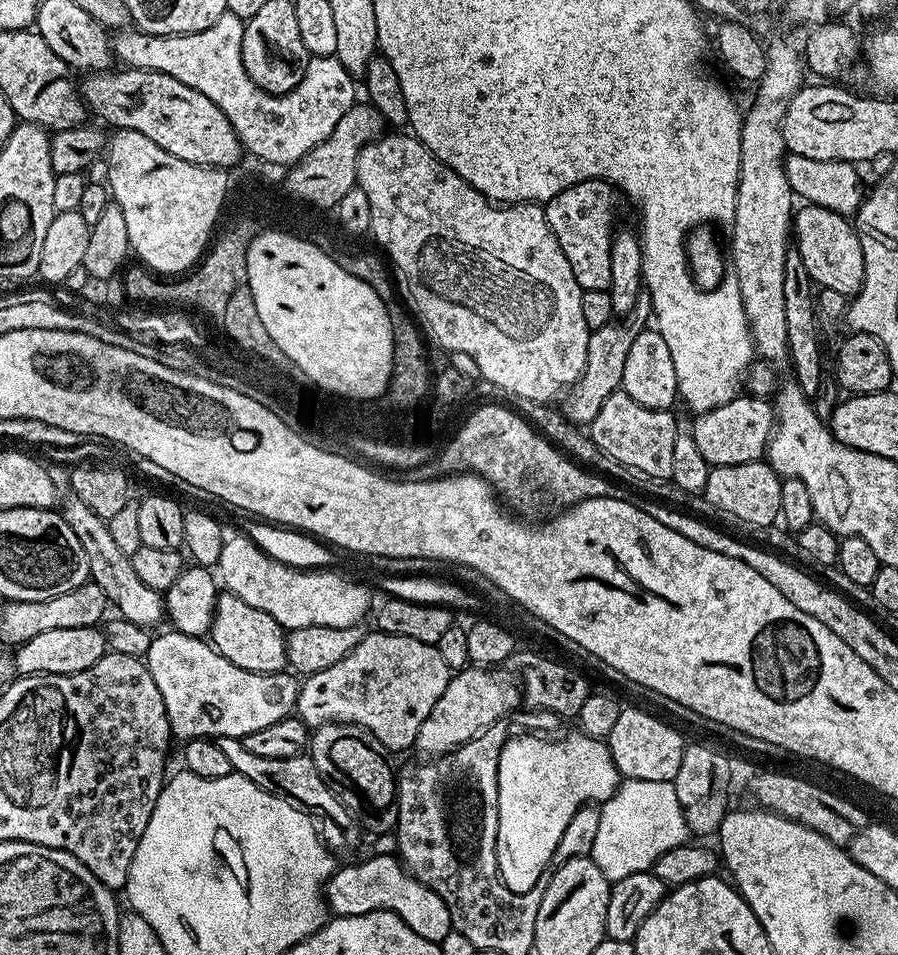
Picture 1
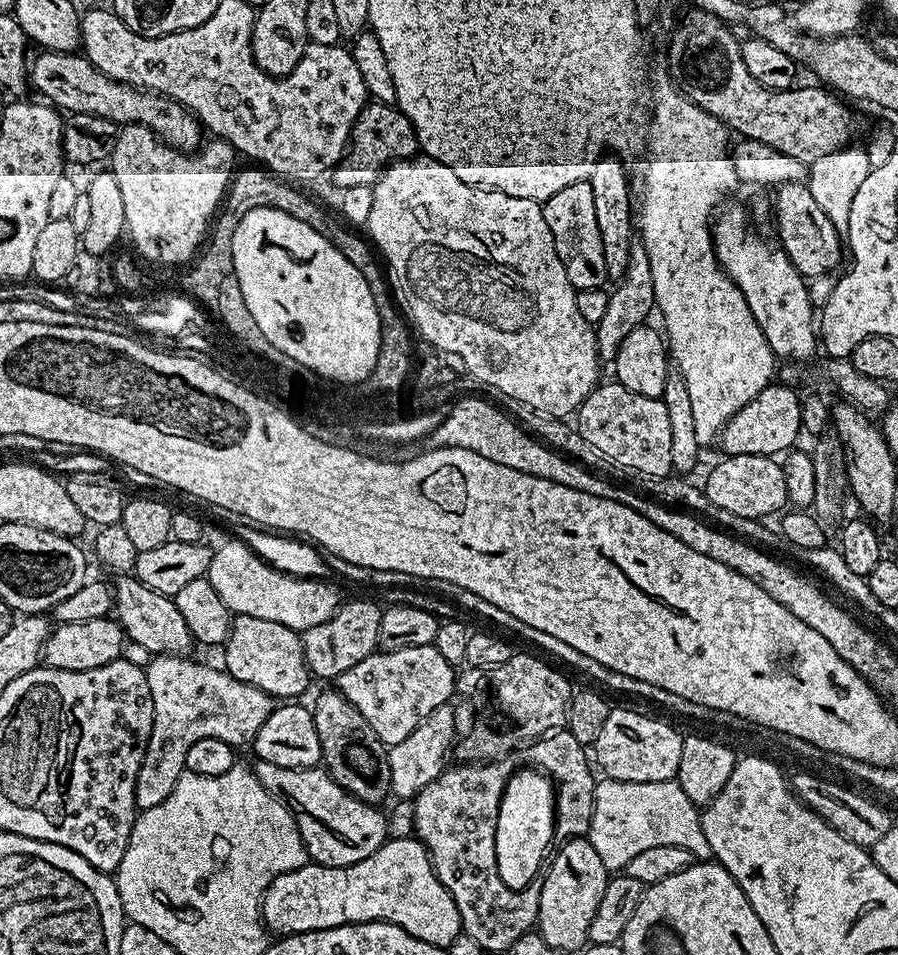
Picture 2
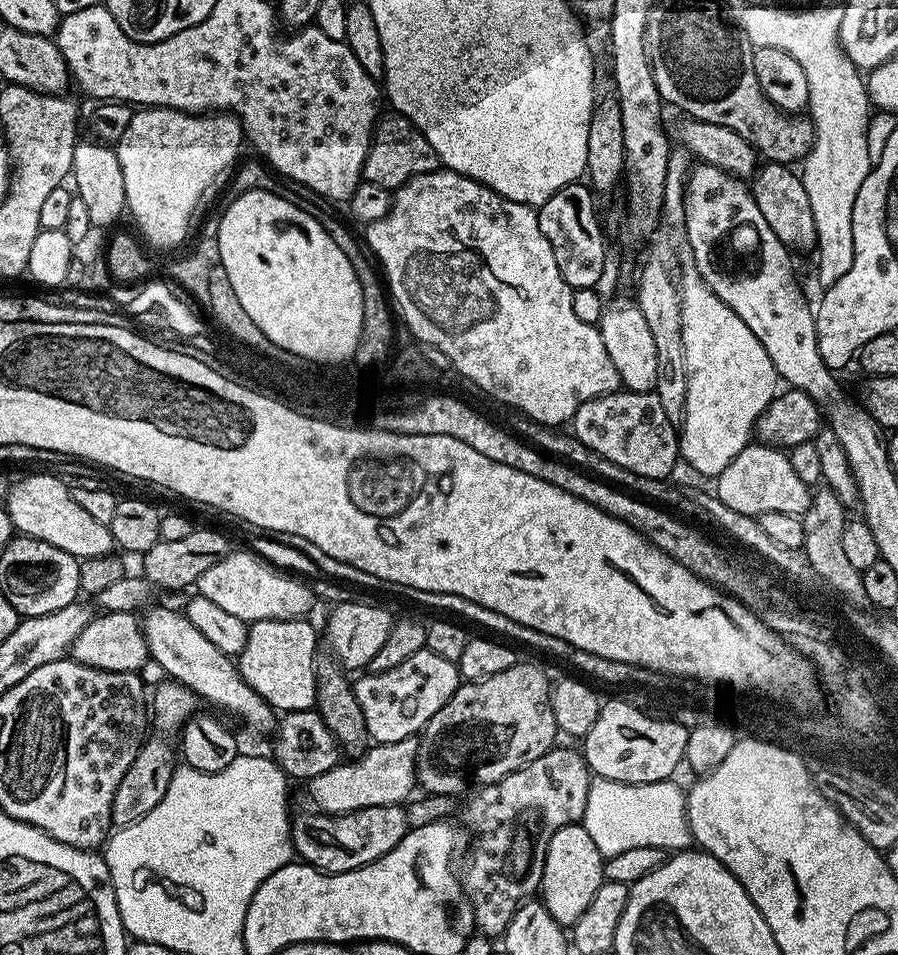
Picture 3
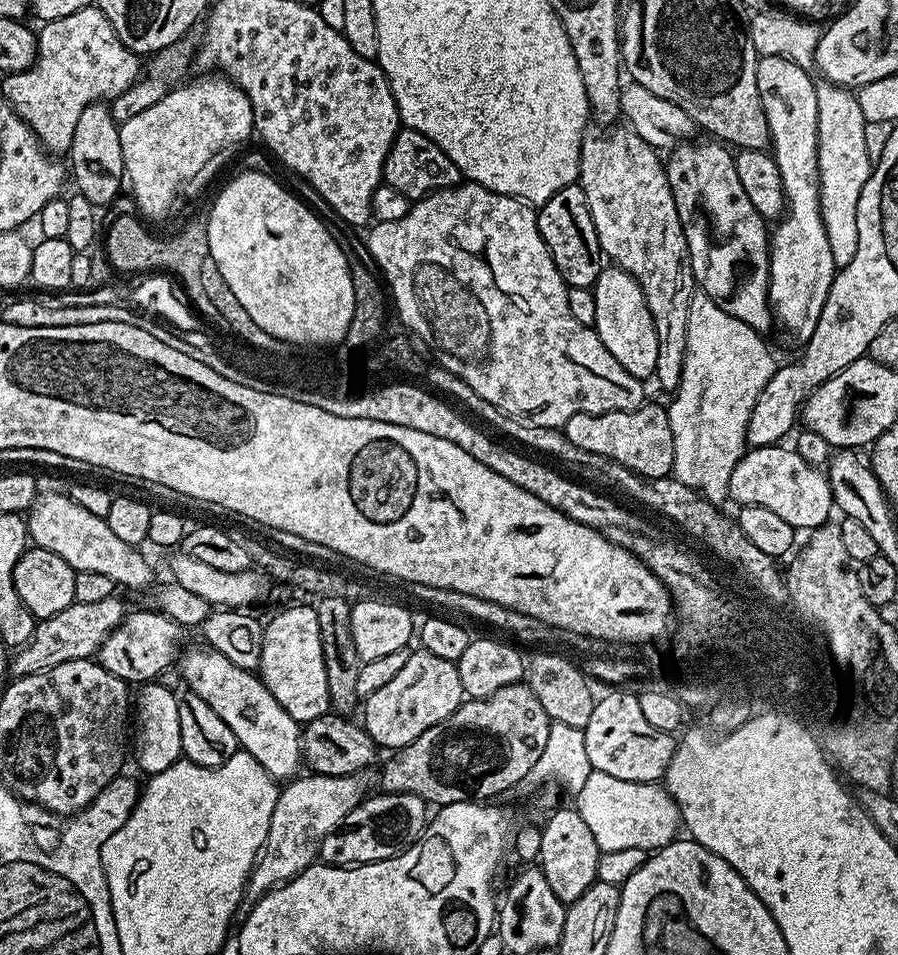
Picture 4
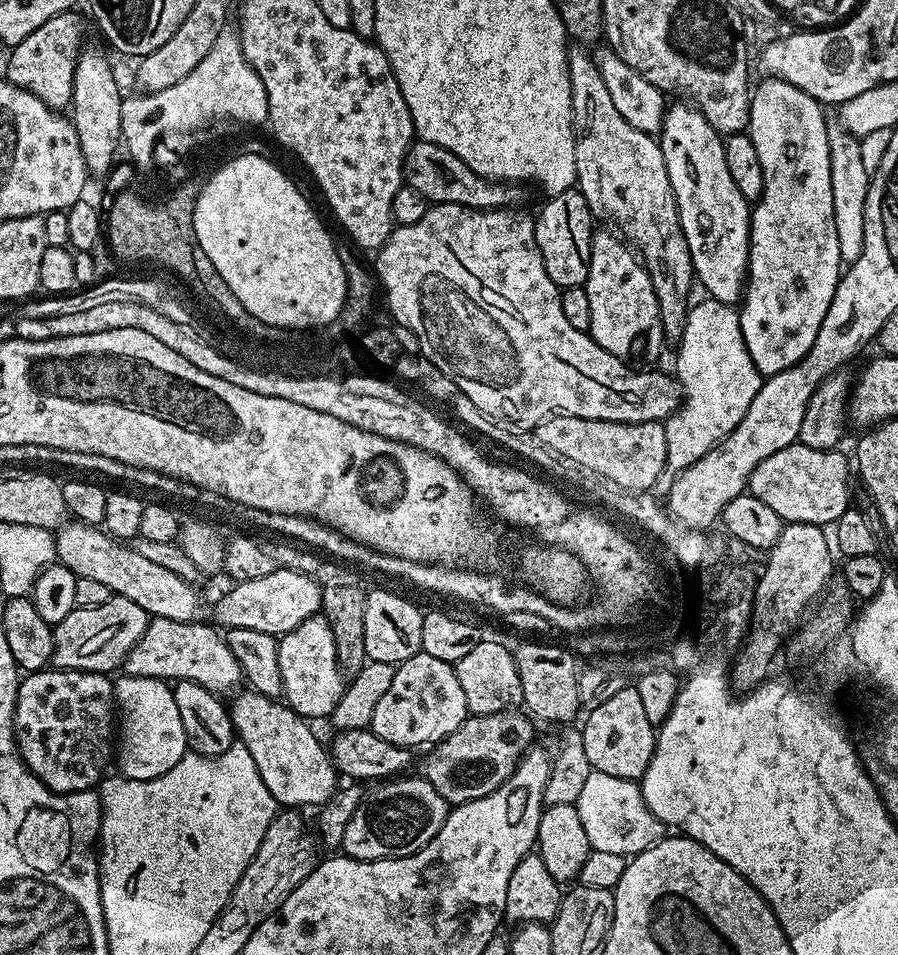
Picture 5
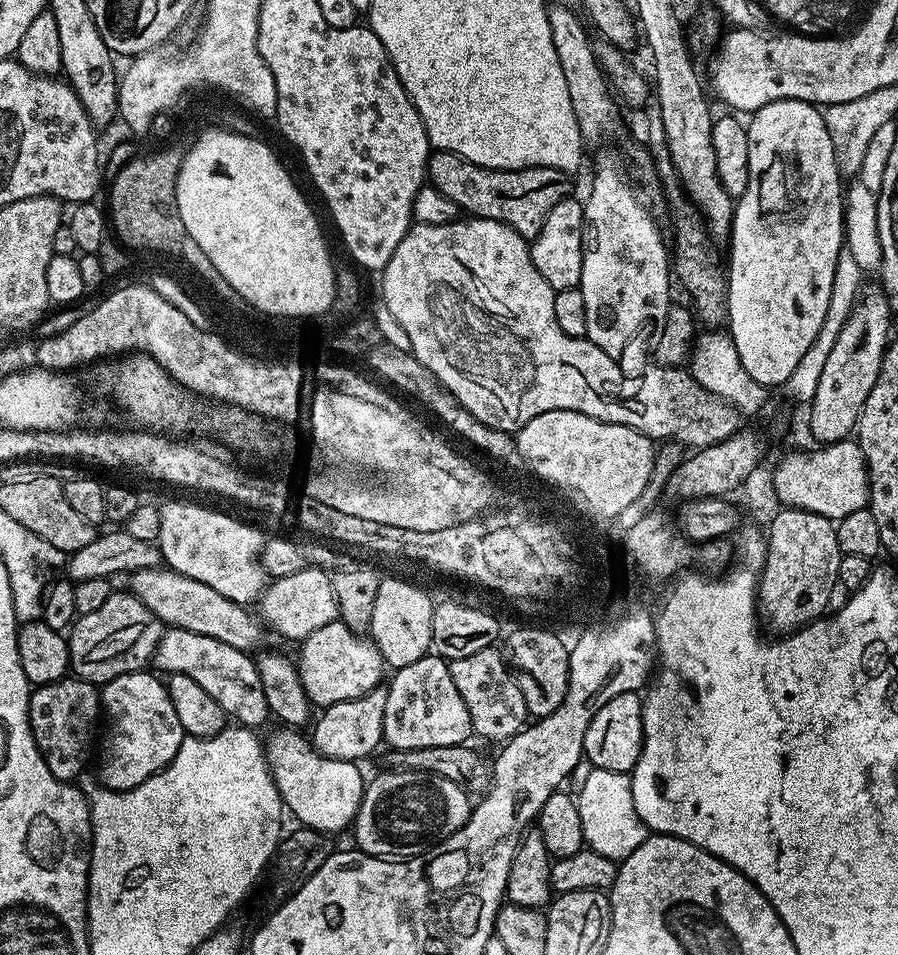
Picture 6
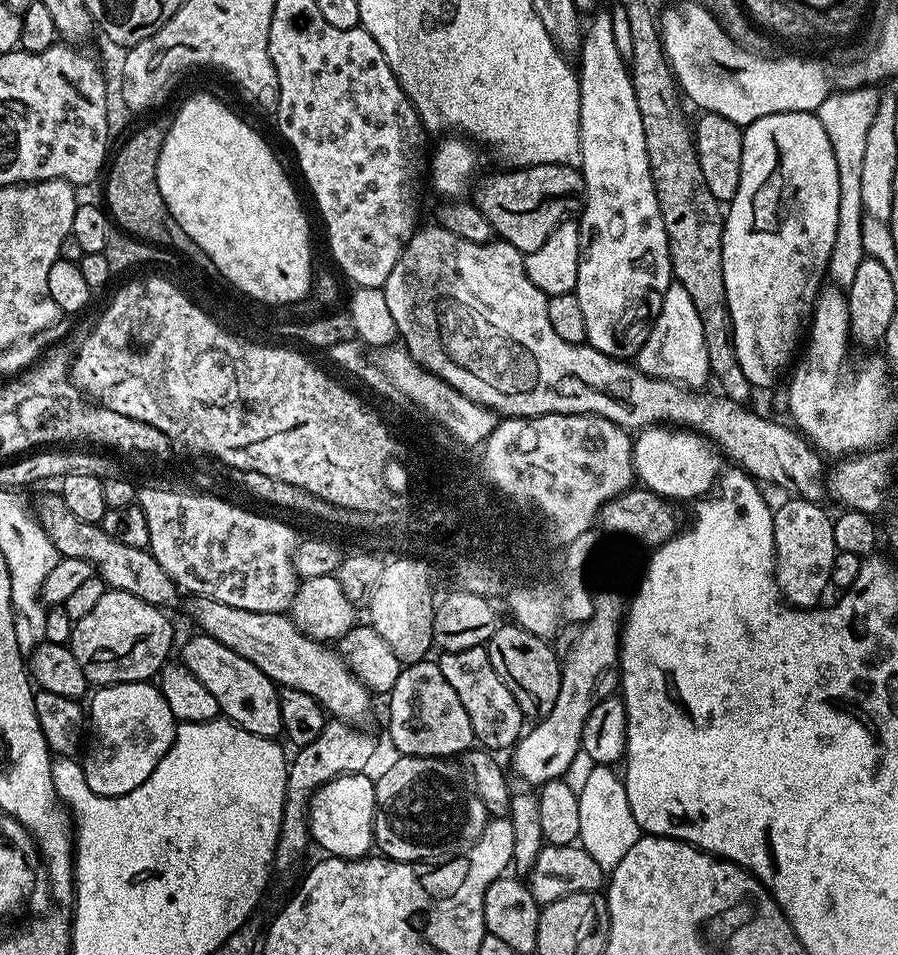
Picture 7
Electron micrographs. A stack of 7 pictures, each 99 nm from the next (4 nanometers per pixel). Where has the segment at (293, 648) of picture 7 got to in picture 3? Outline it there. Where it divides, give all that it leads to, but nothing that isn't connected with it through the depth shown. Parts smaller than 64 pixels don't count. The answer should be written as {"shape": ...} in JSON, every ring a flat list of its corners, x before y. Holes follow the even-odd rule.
{"shape":[[28,474,25,480,20,480,8,489,6,511,12,520,13,529,19,535,38,538,42,542,50,542,50,546,58,546,58,550,66,550,66,554,85,560,91,556,107,556,113,551,112,532,108,525,98,522,98,518,86,514,78,502,74,502,72,488,65,484,57,476,47,474]]}

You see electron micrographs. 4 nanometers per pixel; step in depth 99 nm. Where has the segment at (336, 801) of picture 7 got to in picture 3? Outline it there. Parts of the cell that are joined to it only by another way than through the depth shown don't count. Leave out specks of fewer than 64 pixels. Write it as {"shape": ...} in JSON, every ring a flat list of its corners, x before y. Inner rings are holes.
{"shape":[[149,607,143,613,142,627,149,657,153,661,157,660,161,670,169,672,172,675,169,677,175,683,184,684,201,701,209,700,214,707,221,708,222,711,229,712,230,715,237,716,238,719,245,720,256,728,273,723,274,710,244,681,237,661,222,654,222,650,218,650,214,642,206,639,183,611]]}

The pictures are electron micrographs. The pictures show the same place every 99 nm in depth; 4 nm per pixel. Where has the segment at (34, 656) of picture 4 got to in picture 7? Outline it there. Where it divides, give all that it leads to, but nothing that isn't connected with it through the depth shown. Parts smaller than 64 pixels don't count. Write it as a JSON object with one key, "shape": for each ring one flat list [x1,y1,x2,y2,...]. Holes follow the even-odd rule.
{"shape":[[105,590,102,599,86,614,86,618,75,621,72,626,70,647,74,658,78,658,78,666,86,674,89,685,103,686,106,684,121,684,122,682,151,681,165,664,169,663,172,652,172,624,163,607,142,602,129,592]]}

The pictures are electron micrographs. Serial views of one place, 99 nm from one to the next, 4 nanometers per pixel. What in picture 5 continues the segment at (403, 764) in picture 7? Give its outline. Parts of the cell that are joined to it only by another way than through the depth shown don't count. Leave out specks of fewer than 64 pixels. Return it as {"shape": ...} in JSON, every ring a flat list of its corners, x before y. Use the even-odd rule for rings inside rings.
{"shape":[[407,776,377,783,373,787,376,789,365,795,346,826,343,855,352,856,355,860,392,860,396,856,409,856,422,850,422,846,426,846,430,838,442,830,450,805,423,776]]}

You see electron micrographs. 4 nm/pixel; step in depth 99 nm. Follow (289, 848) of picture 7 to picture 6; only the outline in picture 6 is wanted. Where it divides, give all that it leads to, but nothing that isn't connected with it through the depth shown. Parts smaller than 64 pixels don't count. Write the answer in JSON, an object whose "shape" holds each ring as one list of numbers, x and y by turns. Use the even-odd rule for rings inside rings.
{"shape":[[381,686,362,694,362,698,350,698,346,702,331,704,323,709,311,725,313,728,312,732,310,731,310,739,313,748,326,758,363,761,363,756,368,756,376,747,381,747,384,739,387,693,387,687]]}

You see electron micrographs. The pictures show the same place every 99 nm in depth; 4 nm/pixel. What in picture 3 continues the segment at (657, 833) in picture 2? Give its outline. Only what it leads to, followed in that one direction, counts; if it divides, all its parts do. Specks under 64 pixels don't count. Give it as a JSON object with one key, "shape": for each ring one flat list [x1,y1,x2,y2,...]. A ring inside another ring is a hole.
{"shape":[[593,779,589,786,586,812,592,818,594,846,600,848,600,853,607,858,622,854,622,850,635,850,638,846,658,846,665,850,670,847,672,850,687,849,690,840,682,827,681,813,679,816,672,812,672,808,685,807,686,792,683,787,680,789,672,783,676,782,667,779,653,784,623,784,613,780]]}

